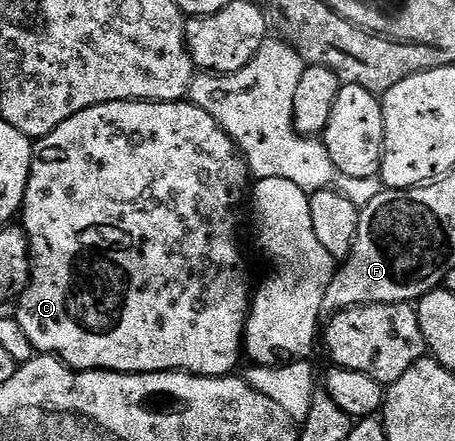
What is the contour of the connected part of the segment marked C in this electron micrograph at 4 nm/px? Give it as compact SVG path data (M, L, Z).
M189 100L181 102L109 102L108 104L96 104L92 108L84 108L84 112L76 112L60 128L56 128L48 136L37 139L34 146L34 162L30 165L30 175L28 184L24 192L24 200L20 211L20 222L24 227L30 240L30 283L26 291L16 303L16 317L20 328L24 328L24 333L28 335L28 340L32 340L35 351L39 355L53 354L55 358L62 359L72 370L114 370L118 374L164 374L167 372L181 372L183 374L196 374L199 378L224 378L235 373L238 361L244 358L244 343L246 341L246 319L250 317L250 304L252 301L252 286L250 290L250 274L246 271L246 262L242 259L242 254L238 251L238 213L242 210L242 201L247 201L248 191L252 186L252 175L250 165L242 157L242 152L238 145L229 138L204 112L204 108L194 105Z

